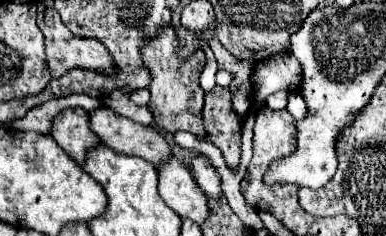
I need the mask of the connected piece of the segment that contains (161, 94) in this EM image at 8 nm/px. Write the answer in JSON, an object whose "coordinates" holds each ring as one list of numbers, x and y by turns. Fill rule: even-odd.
{"coordinates":[[171,26,161,28,157,34,153,34,149,40,145,40,141,48,141,58,143,66,151,74,151,100,149,100,149,110,155,116,155,124,165,130,165,132,177,132,177,130,187,130,193,132,195,136,205,136,203,120,201,120,201,108,203,108,203,90,199,88,199,74,205,68,205,52,197,50,195,56,191,56,187,62,179,62,175,56,175,32]]}

